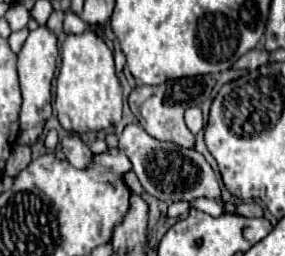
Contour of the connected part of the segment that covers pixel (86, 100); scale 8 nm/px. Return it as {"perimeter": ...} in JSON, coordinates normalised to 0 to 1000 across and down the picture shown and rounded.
{"perimeter":[[[298,121],[284,137],[235,137],[221,168],[221,246],[193,348],[193,434],[214,496],[242,520],[298,527],[319,512],[382,504],[425,473],[425,324],[404,293],[396,207],[361,152]]]}

